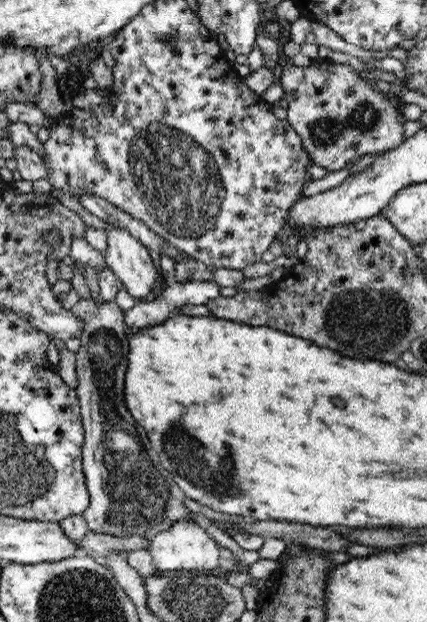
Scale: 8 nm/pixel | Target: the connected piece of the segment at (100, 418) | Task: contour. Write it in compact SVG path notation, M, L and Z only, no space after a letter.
M93 298L79 299L72 308L83 322L81 345L76 357L76 370L78 385L75 388L81 406L81 417L85 430L85 442L83 445L83 458L85 474L87 474L88 490L91 495L91 505L83 513L88 530L96 533L106 533L110 536L134 536L145 534L156 524L168 519L173 522L180 521L183 517L191 515L194 522L198 523L211 535L221 547L226 547L235 556L238 570L249 575L250 564L260 559L258 550L244 550L229 533L216 527L213 521L200 514L191 514L187 507L187 496L184 491L173 481L171 474L162 468L158 454L152 450L148 436L144 428L132 418L132 414L126 408L124 402L124 388L126 388L127 356L130 354L130 346L125 335L125 312L116 301L98 301Z

